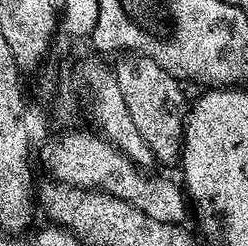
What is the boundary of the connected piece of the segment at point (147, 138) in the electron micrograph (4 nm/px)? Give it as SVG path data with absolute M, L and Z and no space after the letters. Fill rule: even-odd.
M125 57L121 64L116 64L115 67L115 74L117 80L119 81L119 93L123 93L123 100L125 102L125 106L127 108L127 113L129 114L132 122L134 122L134 126L137 132L143 137L143 141L147 143L148 149L150 149L151 153L153 154L154 160L158 164L160 163L173 163L176 164L181 157L181 144L185 138L185 116L187 114L187 99L185 103L185 93L182 89L184 87L173 75L169 75L166 73L165 70L157 63L154 58L147 57L145 61L145 65L141 64L137 57Z

